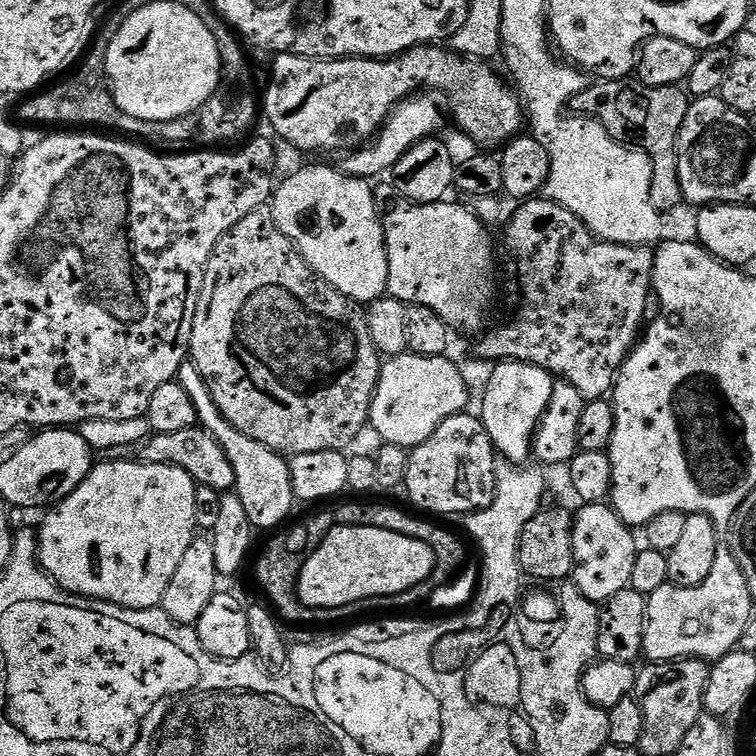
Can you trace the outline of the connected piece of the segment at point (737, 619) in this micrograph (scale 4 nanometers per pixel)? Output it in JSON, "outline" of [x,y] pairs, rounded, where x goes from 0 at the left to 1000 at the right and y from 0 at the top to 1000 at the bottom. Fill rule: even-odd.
{"outline":[[[967,733],[948,734],[944,754],[939,754],[939,765],[923,775],[897,775],[888,770],[878,772],[856,788],[857,811],[852,824],[852,856],[849,868],[857,876],[881,873],[930,873],[946,876],[970,861],[974,852],[984,841],[989,824],[995,820],[995,794],[997,784],[987,770],[984,757],[976,749],[972,735]]]}

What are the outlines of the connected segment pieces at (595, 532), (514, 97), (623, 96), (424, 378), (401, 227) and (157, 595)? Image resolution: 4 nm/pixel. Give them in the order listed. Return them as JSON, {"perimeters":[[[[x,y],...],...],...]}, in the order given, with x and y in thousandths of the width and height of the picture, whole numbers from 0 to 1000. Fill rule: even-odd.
{"perimeters":[[[[803,665],[772,667],[769,673],[767,679],[761,679],[757,689],[758,754],[754,767],[776,794],[803,796],[812,786],[835,774],[844,721],[836,710],[840,709],[837,700],[825,693],[823,685],[817,685],[815,676]]],[[[587,61],[544,63],[512,77],[414,77],[390,74],[382,69],[369,70],[354,95],[349,127],[347,122],[348,157],[349,153],[354,157],[356,167],[373,184],[382,185],[389,194],[402,201],[444,201],[448,196],[470,198],[496,181],[526,134],[557,119],[575,119],[598,126],[598,153],[604,167],[627,189],[665,193],[689,179],[692,169],[688,168],[696,164],[696,144],[687,120],[671,104],[667,107],[664,102],[655,101],[644,83],[626,82],[591,62],[582,62]]],[[[827,103],[823,106],[802,106],[779,110],[776,116],[761,123],[754,134],[758,149],[771,151],[790,159],[810,181],[832,193],[840,193],[853,201],[860,209],[862,229],[860,230],[860,267],[865,267],[868,279],[876,282],[896,275],[902,270],[902,241],[897,235],[897,204],[894,189],[902,172],[902,161],[910,149],[913,127],[899,114],[854,114],[845,103]]],[[[536,468],[509,475],[492,521],[487,544],[489,566],[509,587],[550,593],[574,571],[590,553],[615,544],[619,534],[619,508],[603,488],[602,475],[585,471]]],[[[504,258],[500,265],[501,274],[507,276],[505,295],[508,299],[508,324],[511,325],[511,341],[513,343],[513,384],[512,390],[530,397],[536,405],[541,402],[552,402],[553,405],[563,405],[569,410],[574,410],[574,415],[579,415],[593,429],[594,435],[608,439],[630,439],[634,440],[642,433],[640,417],[646,413],[646,406],[651,402],[651,396],[656,392],[656,339],[651,335],[651,312],[639,292],[634,290],[612,269],[593,270],[594,267],[583,267],[579,270],[548,270],[544,265],[533,262],[522,262],[517,265],[513,259]]],[[[153,608],[149,614],[128,612],[118,624],[116,631],[87,660],[81,661],[65,671],[57,679],[50,693],[50,713],[48,728],[53,750],[79,774],[87,783],[103,788],[114,788],[123,794],[142,794],[144,799],[155,799],[163,804],[204,804],[210,800],[212,792],[220,783],[220,775],[225,772],[225,765],[230,762],[230,754],[235,754],[235,743],[241,743],[241,733],[254,721],[261,708],[259,687],[257,685],[257,653],[261,639],[241,622],[229,614],[192,614],[179,611],[173,614],[169,608]]]]}

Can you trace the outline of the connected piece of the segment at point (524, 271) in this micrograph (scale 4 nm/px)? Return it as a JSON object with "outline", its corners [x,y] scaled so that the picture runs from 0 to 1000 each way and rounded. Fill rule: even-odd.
{"outline":[[[700,262],[684,275],[688,276],[679,283],[677,292],[672,296],[672,328],[677,332],[679,341],[683,343],[684,362],[693,369],[693,398],[689,399],[683,419],[673,429],[661,429],[657,434],[651,435],[647,433],[634,446],[636,450],[630,466],[638,475],[651,476],[649,479],[684,476],[712,484],[726,492],[737,504],[763,513],[771,521],[774,530],[803,525],[812,507],[812,499],[820,483],[825,480],[827,471],[841,459],[849,443],[849,430],[853,427],[852,406],[857,402],[857,392],[860,393],[864,329],[852,323],[813,323],[806,317],[791,317],[784,312],[783,306],[772,298],[770,288],[765,288],[754,278],[749,278],[741,270],[735,270],[724,262]]]}

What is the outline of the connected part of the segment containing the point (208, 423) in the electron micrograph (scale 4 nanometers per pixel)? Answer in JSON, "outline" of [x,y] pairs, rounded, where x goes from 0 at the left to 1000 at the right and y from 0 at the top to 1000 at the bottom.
{"outline":[[[253,479],[239,483],[235,505],[241,516],[246,516],[251,532],[257,534],[263,565],[278,573],[294,590],[294,595],[299,595],[299,606],[304,606],[304,616],[310,616],[310,638],[312,639],[310,653],[325,673],[325,685],[331,685],[335,700],[369,700],[374,694],[370,692],[385,680],[386,667],[393,665],[386,647],[385,612],[370,599],[357,595],[357,590],[347,590],[347,585],[336,585],[336,579],[304,563],[302,554],[288,542],[267,495],[262,495],[262,484],[257,484]]]}

